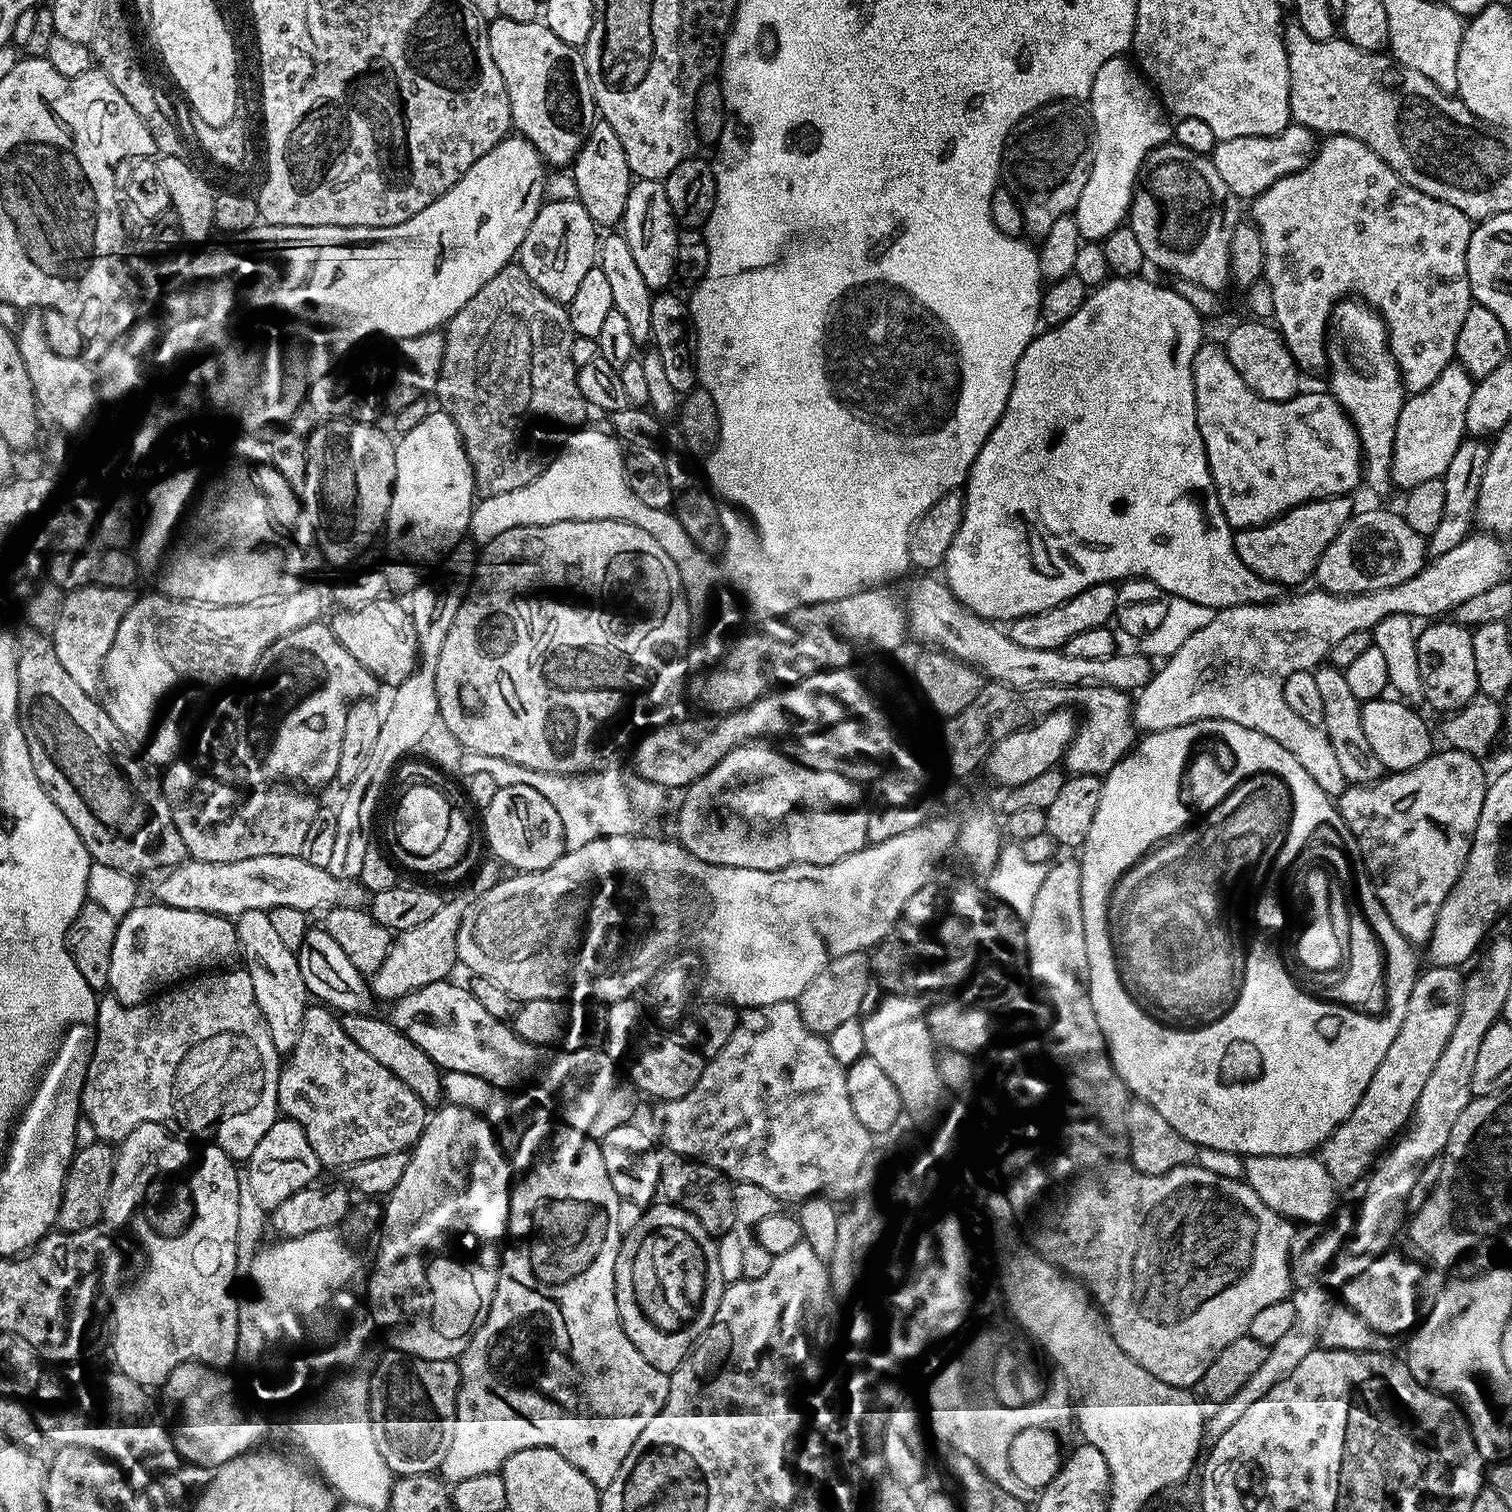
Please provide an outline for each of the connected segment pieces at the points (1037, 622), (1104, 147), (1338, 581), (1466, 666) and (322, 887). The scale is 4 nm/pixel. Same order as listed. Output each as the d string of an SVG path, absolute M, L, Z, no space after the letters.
M1115 583L1090 586L1064 604L1011 621L1006 628L1007 634L1014 638L1014 642L1018 642L1018 646L1026 646L1029 650L1063 649L1064 644L1070 642L1070 638L1074 638L1074 634L1105 627L1115 617L1118 602L1116 589Z
M1127 55L1110 58L1110 62L1104 63L1102 70L1098 70L1090 97L1090 111L1096 131L1096 153L1090 178L1082 190L1082 198L1078 198L1074 215L1081 237L1088 242L1100 242L1127 221L1128 209L1132 207L1132 191L1136 188L1136 175L1140 172L1142 162L1158 146L1173 139L1174 124L1152 85Z
M1368 508L1365 512L1357 511L1346 526L1326 546L1322 558L1318 562L1314 573L1319 587L1325 592L1333 592L1335 596L1357 596L1363 592L1386 590L1390 586L1398 586L1398 582L1406 582L1406 578L1414 578L1424 569L1426 557L1429 555L1425 537L1418 534L1418 530L1411 528L1399 511L1387 512L1384 508Z
M1440 618L1419 629L1418 674L1422 674L1423 699L1440 714L1455 712L1478 695L1478 670L1474 670L1473 629L1465 628L1452 618Z
M265 854L263 858L242 858L242 862L202 862L189 858L177 868L167 869L160 878L152 888L155 903L182 910L217 912L229 918L246 910L268 913L274 906L294 906L312 914L315 908L364 908L366 904L366 888L359 880L334 878L327 868L310 866L301 855Z

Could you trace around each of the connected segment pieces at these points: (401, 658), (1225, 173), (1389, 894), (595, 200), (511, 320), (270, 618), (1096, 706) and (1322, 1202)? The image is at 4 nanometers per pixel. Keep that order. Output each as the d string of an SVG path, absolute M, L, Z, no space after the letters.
M381 598L361 608L337 611L337 616L330 620L330 627L334 638L338 638L338 642L342 642L342 646L346 646L346 650L350 650L355 660L366 666L381 685L395 686L410 678L420 655L411 611L388 599Z
M1289 122L1286 130L1273 136L1243 136L1217 140L1215 150L1210 153L1210 159L1222 182L1226 182L1226 186L1230 186L1230 190L1241 201L1248 202L1261 196L1270 186L1274 186L1278 178L1307 168L1317 147L1317 133L1301 124Z
M1445 747L1443 751L1433 751L1426 762L1413 768L1389 771L1372 784L1353 784L1338 796L1344 828L1352 831L1364 855L1363 867L1375 880L1376 896L1390 914L1394 926L1413 946L1427 945L1436 931L1440 911L1468 861L1490 783L1489 777L1484 777L1484 768L1480 765L1483 763L1477 757L1457 748Z
M597 119L592 132L586 138L582 150L578 150L575 160L570 165L572 180L576 183L575 199L590 214L590 218L601 229L611 224L619 225L624 218L626 198L630 194L634 177L626 162L626 150L622 150L622 142L618 142L618 134L614 134L614 126L603 119Z
M513 262L498 270L498 274L494 274L494 278L490 278L490 282L486 282L482 290L478 290L478 294L474 294L474 298L470 298L470 302L466 302L462 310L458 310L458 314L454 314L454 318L449 320L443 329L443 334L444 357L434 396L435 399L440 399L439 407L454 422L454 426L458 426L458 434L462 438L466 458L474 474L477 493L481 497L510 494L510 490L518 490L518 486L526 486L534 482L552 459L554 449L563 445L569 433L581 427L587 421L584 419L587 418L588 412L590 413L590 406L582 398L582 390L578 390L574 358L570 358L570 346L574 346L574 333L570 326L567 307L554 298L542 294L542 290L538 290L538 286L530 282L530 274L526 274L526 270L522 270L519 263Z
M308 582L308 583L305 583L305 584L304 584L304 585L303 585L303 586L301 586L301 588L299 588L299 589L298 589L298 590L294 590L294 591L293 591L293 592L287 592L287 593L286 593L286 594L285 594L285 595L284 595L284 596L273 596L273 597L271 597L271 598L269 598L269 599L266 599L266 600L261 600L261 601L259 601L259 602L257 602L257 603L254 603L254 604L205 604L205 603L203 603L203 602L201 602L201 601L199 601L199 600L177 600L177 599L175 599L175 598L173 598L173 597L170 597L170 596L165 596L165 595L163 595L163 594L155 594L155 595L156 595L156 596L143 596L143 595L141 595L141 596L140 596L140 597L139 597L139 600L138 600L138 603L137 603L137 604L136 604L136 605L134 605L134 606L133 606L133 608L131 608L131 609L130 609L130 610L129 610L129 612L128 612L128 613L127 613L127 614L126 614L126 618L124 618L124 619L123 619L123 620L122 620L122 626L118 626L118 634L114 634L114 642L113 642L113 643L112 643L112 645L111 645L111 646L110 646L110 654L106 654L106 658L105 658L105 659L104 659L104 675L103 675L103 677L102 677L102 684L103 684L103 687L104 687L104 688L105 688L105 689L106 689L106 692L107 692L107 688L108 688L108 701L106 701L106 707L107 707L107 709L108 709L108 713L109 713L109 714L110 714L110 718L111 718L111 719L112 719L112 721L113 721L113 722L114 722L114 726L115 726L115 727L116 727L116 731L117 731L117 733L119 733L119 735L120 735L120 736L121 736L121 737L123 737L123 739L124 739L124 740L125 740L125 741L128 741L128 742L131 742L131 743L132 743L132 744L133 744L133 745L135 745L135 744L134 744L134 743L136 743L136 744L141 744L141 746L142 746L142 747L144 747L144 753L142 753L142 756L143 756L143 759L144 759L144 760L145 760L145 761L147 761L147 763L148 763L148 764L149 764L149 765L152 765L152 764L160 764L160 765L159 765L159 766L167 766L167 765L169 765L169 764L171 764L171 763L173 763L173 761L175 761L175 760L176 760L176 759L177 759L177 757L179 757L179 756L176 756L176 755L178 755L178 754L179 754L179 752L180 752L180 743L182 743L182 742L183 742L183 740L184 740L184 719L186 719L186 718L187 718L187 716L188 716L188 715L190 715L190 714L191 714L191 712L192 712L192 707L194 707L194 706L195 706L195 704L196 704L196 700L200 700L200 699L202 699L202 698L203 698L203 696L208 696L208 695L210 695L210 694L211 694L211 692L216 692L216 691L217 691L217 692L216 692L216 693L219 693L219 692L220 692L220 691L221 691L221 690L224 690L224 689L227 689L227 688L228 688L228 687L229 687L229 686L232 686L232 685L228 685L228 686L227 686L227 684L232 684L232 683L234 683L234 682L235 682L235 680L237 680L237 682L243 682L243 681L245 681L245 680L247 680L247 679L248 679L248 677L249 677L249 676L251 676L251 675L252 675L252 671L253 671L253 670L254 670L254 666L255 666L255 665L256 665L256 663L257 663L257 662L258 662L258 658L262 658L262 654L263 654L263 653L264 653L264 652L265 652L265 651L266 651L266 650L267 650L267 648L268 648L268 647L269 647L269 646L270 646L270 645L271 645L271 644L273 644L273 643L274 643L274 642L278 642L278 638L286 638L286 634L294 634L294 630L302 630L302 626L310 626L310 625L311 625L311 624L315 624L315 623L317 623L317 622L320 622L320 621L323 621L323 620L324 620L324 619L325 619L325 617L324 617L324 611L326 611L326 610L327 610L327 608L328 608L328 604L329 604L329 605L330 605L330 596L329 596L329 593L328 593L328 592L327 592L327 591L325 591L325 589L324 589L324 592L323 592L323 590L322 590L322 589L320 589L320 588L319 588L319 586L318 586L318 585L316 585L316 584L311 584L311 582Z
M1128 694L1102 695L1104 696L1095 703L1088 702L1084 706L1085 716L1084 720L1082 716L1082 726L1077 727L1076 735L1073 736L1062 761L1063 767L1069 773L1078 776L1090 774L1103 778L1130 751L1138 739L1138 729L1132 718L1133 697Z
M1262 1154L1250 1156L1244 1160L1243 1179L1280 1216L1286 1216L1293 1222L1305 1220L1312 1226L1320 1226L1331 1221L1337 1211L1336 1179L1324 1165L1324 1161L1312 1154L1303 1156L1283 1156L1282 1154Z

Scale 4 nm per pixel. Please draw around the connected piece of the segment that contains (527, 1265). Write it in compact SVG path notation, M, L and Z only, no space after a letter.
M540 1120L537 1124L529 1123L527 1127L525 1127L524 1133L520 1135L518 1146L510 1156L511 1163L514 1165L515 1171L519 1173L519 1175L515 1177L512 1193L510 1194L508 1231L506 1233L506 1243L503 1245L500 1254L498 1282L494 1286L494 1294L492 1295L492 1301L488 1307L488 1313L486 1313L480 1323L477 1324L476 1331L472 1333L472 1337L468 1340L468 1345L464 1347L464 1353L458 1358L460 1365L460 1389L458 1390L458 1398L456 1399L454 1439L450 1441L450 1450L446 1450L446 1458L438 1469L439 1475L443 1477L449 1485L462 1482L466 1478L474 1478L474 1474L499 1472L502 1465L506 1462L506 1458L510 1458L510 1454L514 1454L518 1450L526 1450L527 1448L553 1448L554 1450L558 1450L558 1454L562 1454L562 1458L566 1458L566 1462L571 1462L572 1465L578 1466L578 1470L582 1470L582 1474L586 1474L586 1478L590 1478L590 1482L594 1482L594 1486L602 1490L606 1486L610 1486L610 1482L614 1482L614 1478L618 1475L618 1469L621 1468L622 1462L626 1462L626 1454L630 1454L630 1446L634 1446L634 1442L638 1442L638 1434L642 1434L642 1430L646 1430L646 1425L654 1419L654 1414L658 1414L658 1410L664 1408L664 1403L668 1397L669 1373L650 1366L650 1362L646 1362L646 1358L642 1358L642 1354L638 1354L638 1346L634 1346L634 1342L630 1342L630 1338L626 1338L626 1330L622 1327L620 1319L618 1318L618 1302L614 1294L614 1262L618 1258L618 1250L620 1249L622 1239L622 1234L618 1230L618 1206L620 1205L622 1197L614 1190L614 1182L610 1182L610 1178L606 1174L606 1162L602 1162L602 1150L600 1149L599 1143L591 1140L586 1134L582 1134L582 1130L574 1130L571 1126L563 1122L555 1123L556 1124L551 1124L548 1120Z

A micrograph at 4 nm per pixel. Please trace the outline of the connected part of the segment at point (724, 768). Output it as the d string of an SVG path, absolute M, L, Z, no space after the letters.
M749 742L740 748L735 748L730 754L726 754L726 758L722 758L722 762L718 762L718 766L714 766L714 770L710 770L705 776L688 785L683 793L683 796L685 795L684 801L680 804L680 817L676 820L676 828L680 831L678 840L684 845L686 851L694 854L694 858L702 858L702 862L710 862L718 866L742 866L750 870L770 870L773 872L795 864L826 866L865 848L869 843L868 814L870 811L869 805L866 803L865 789L863 792L860 789L863 787L857 781L848 780L842 774L807 768L798 763L791 755L783 756L782 753L775 752L772 748L763 748L764 746L760 742Z

